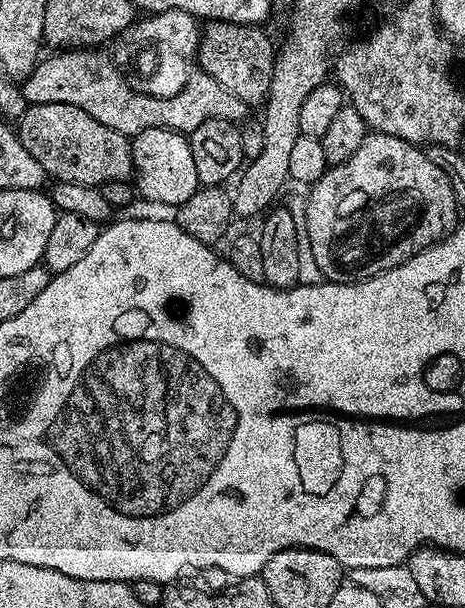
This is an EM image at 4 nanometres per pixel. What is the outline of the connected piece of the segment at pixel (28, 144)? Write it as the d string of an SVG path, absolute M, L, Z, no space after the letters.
M73 104L28 105L18 125L16 132L22 145L55 182L99 187L106 182L127 180L133 174L131 140Z

